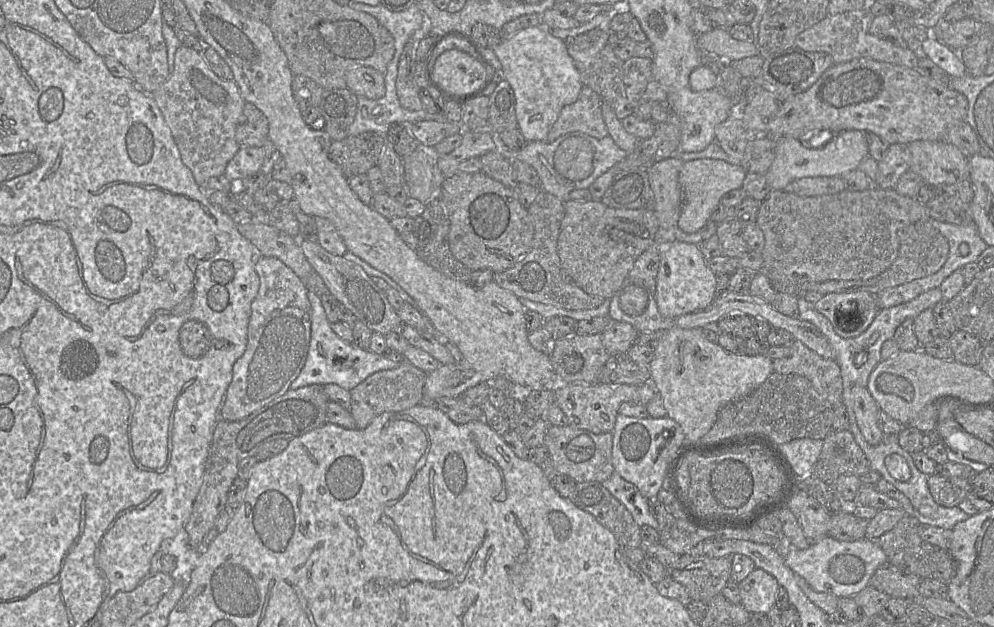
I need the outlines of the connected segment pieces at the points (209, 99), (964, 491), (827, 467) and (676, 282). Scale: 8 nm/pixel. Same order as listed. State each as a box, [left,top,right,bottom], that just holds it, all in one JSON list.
[[147,45,245,189],[927,474,971,507],[814,430,870,486],[655,239,716,318]]

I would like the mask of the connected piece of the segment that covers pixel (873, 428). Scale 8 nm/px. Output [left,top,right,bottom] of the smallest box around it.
[851,387,885,445]

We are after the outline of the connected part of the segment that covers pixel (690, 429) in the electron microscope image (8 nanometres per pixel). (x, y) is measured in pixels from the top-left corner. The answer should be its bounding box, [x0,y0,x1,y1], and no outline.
[650,327,773,441]

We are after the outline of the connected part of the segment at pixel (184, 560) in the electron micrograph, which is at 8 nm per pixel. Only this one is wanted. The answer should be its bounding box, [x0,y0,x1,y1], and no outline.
[159,538,209,584]

